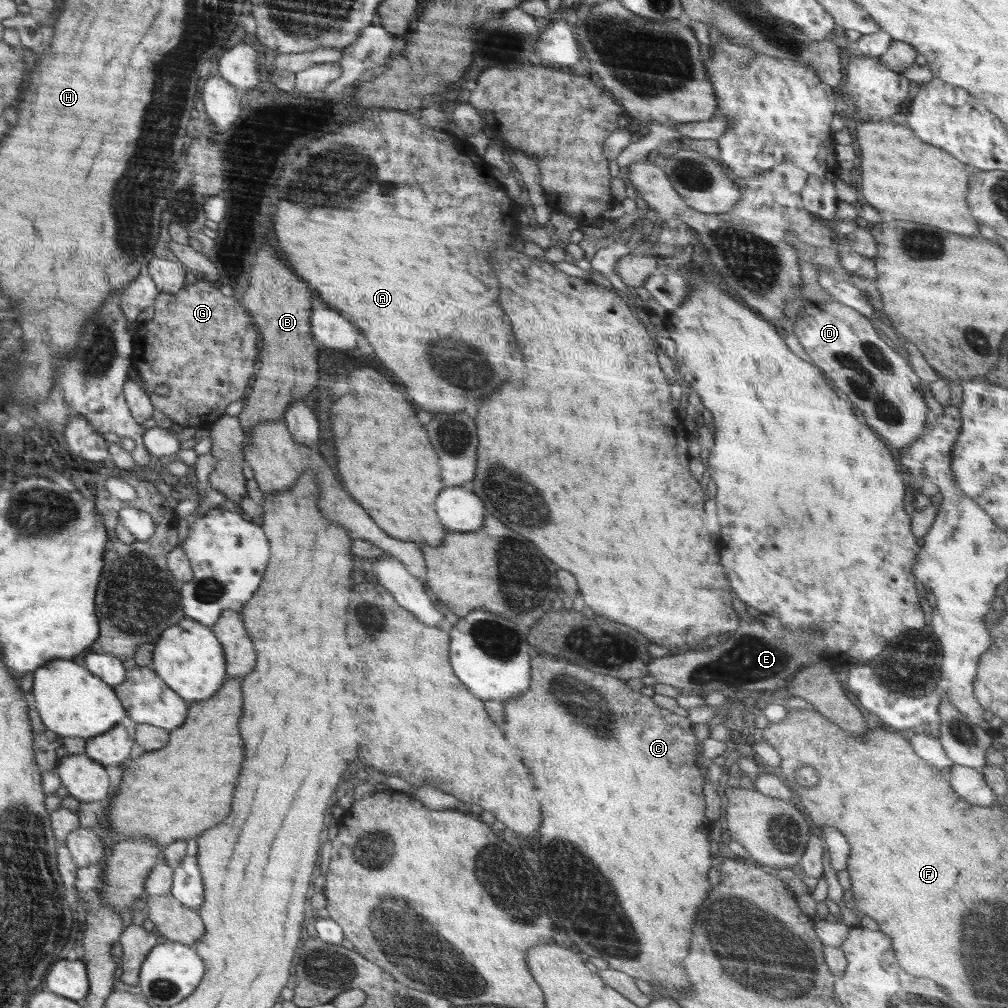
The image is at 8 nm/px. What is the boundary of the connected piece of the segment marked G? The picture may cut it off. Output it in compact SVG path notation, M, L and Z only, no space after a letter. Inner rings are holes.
M210 281L185 284L174 294L160 292L153 306L153 319L138 324L138 330L134 334L134 370L142 378L143 389L154 409L164 412L173 423L180 424L183 428L210 428L212 423L225 415L229 404L244 398L248 380L255 374L258 365L258 329L243 303L234 297L223 295L218 285ZM160 384L168 385L167 394L154 393Z

